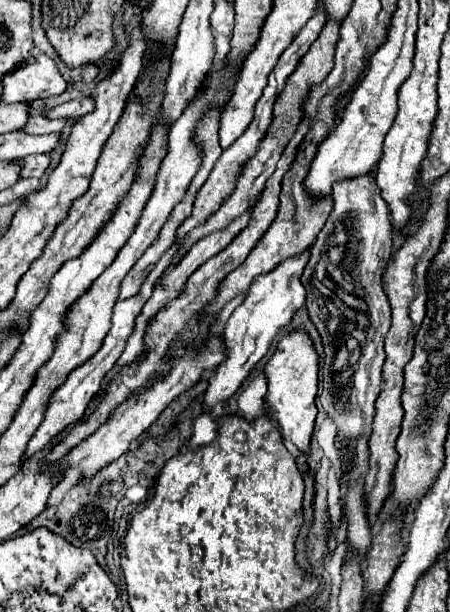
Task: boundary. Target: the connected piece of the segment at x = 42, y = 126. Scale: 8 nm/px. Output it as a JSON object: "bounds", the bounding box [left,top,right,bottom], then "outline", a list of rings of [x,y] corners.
{"bounds":[23,116,67,134],"outline":[[[31,116],[31,120],[27,122],[27,128],[23,132],[27,132],[27,134],[51,134],[51,132],[61,132],[65,128],[65,124],[67,124],[65,118],[51,120],[47,116]]]}

